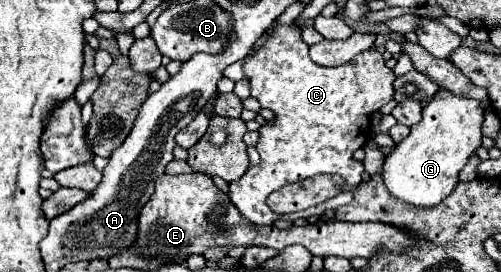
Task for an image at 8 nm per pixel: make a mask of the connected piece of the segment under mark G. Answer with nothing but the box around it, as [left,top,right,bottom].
[383,89,483,207]

